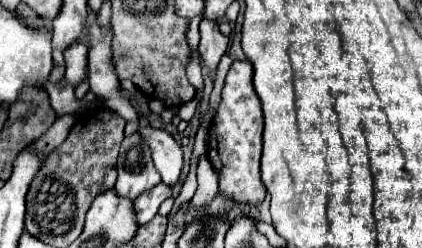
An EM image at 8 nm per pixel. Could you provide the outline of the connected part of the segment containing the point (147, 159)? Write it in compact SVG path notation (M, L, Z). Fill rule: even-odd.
M134 131L132 135L124 137L118 157L118 181L114 187L116 195L134 201L134 197L140 197L160 181L162 177L160 173L156 173L150 149L140 133Z

